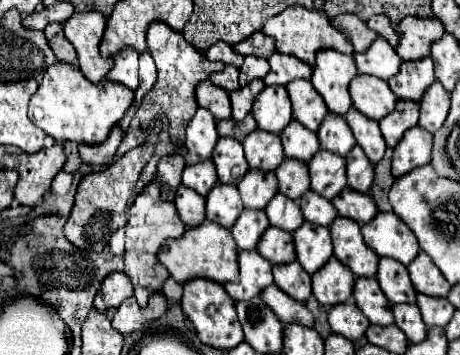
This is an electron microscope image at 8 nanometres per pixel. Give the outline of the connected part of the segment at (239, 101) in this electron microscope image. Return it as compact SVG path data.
M260 78L248 82L246 86L232 90L230 92L230 102L232 102L232 118L234 120L244 120L244 116L250 112L252 102L256 98L256 94L264 88L264 82Z

